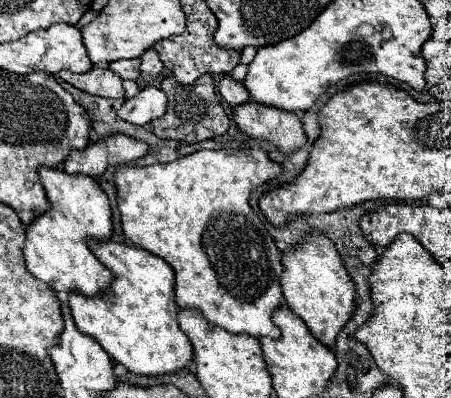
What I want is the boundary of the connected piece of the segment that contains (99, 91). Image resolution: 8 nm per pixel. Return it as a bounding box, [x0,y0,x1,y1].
[58,67,124,99]

